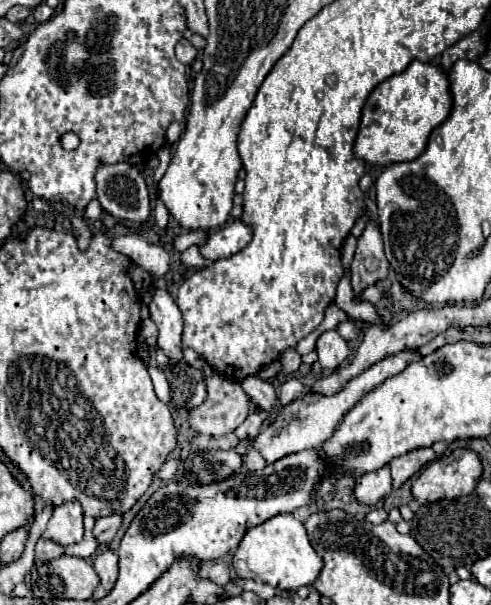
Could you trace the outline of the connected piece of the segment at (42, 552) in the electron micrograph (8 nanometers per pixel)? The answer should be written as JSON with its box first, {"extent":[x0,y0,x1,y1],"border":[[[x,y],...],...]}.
{"extent":[36,539,64,561],"border":[[[52,539],[38,541],[38,545],[36,545],[36,559],[38,561],[52,561],[60,555],[64,555],[64,547],[60,543],[54,543]]]}

